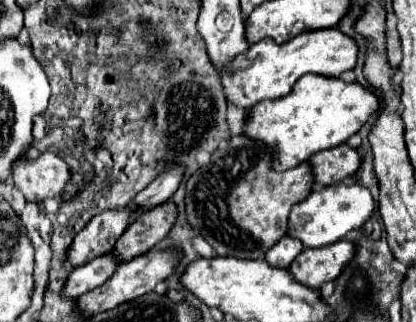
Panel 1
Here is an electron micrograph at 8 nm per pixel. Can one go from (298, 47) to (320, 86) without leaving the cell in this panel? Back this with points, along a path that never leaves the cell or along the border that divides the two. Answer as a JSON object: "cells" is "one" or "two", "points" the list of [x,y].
{"cells":"two","points":[[247,110],[260,101],[287,97],[292,92],[293,86],[304,75],[318,74],[325,75],[326,77],[340,78]]}

